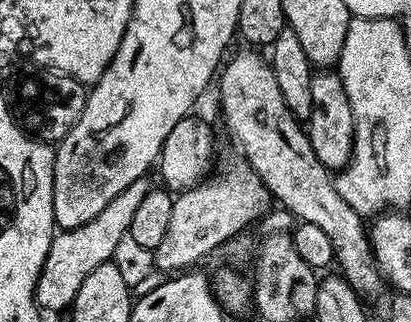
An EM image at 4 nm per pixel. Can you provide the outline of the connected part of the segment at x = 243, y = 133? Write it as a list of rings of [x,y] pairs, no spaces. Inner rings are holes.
[[[246,50],[250,51],[242,51],[234,56],[231,54],[225,60],[216,79],[218,99],[222,102],[222,117],[226,121],[227,131],[234,138],[235,145],[242,150],[239,151],[241,158],[248,161],[248,165],[257,173],[260,181],[264,181],[271,196],[277,202],[279,199],[282,202],[279,204],[289,211],[295,220],[324,229],[328,241],[332,241],[337,270],[342,278],[348,281],[348,285],[352,285],[352,289],[358,296],[368,297],[368,295],[380,294],[382,287],[384,288],[384,280],[374,260],[374,251],[370,247],[370,232],[363,216],[358,215],[356,209],[352,209],[352,205],[348,205],[348,201],[340,197],[340,193],[336,193],[334,175],[329,167],[323,165],[320,157],[316,157],[310,144],[307,128],[290,112],[288,105],[284,105],[284,96],[280,94],[280,85],[276,85],[276,77],[272,73],[269,62],[263,56],[261,59],[258,56],[261,54],[257,50]]]

